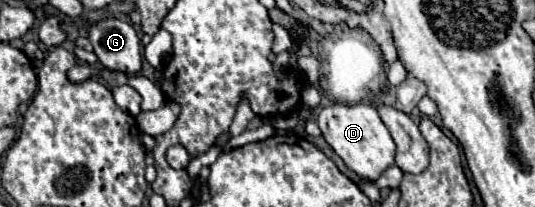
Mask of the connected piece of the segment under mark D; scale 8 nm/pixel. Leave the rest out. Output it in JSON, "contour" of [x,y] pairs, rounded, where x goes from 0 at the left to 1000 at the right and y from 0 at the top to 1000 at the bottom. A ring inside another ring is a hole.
{"contour":[[[621,502],[598,531],[594,551],[594,618],[602,628],[606,676],[624,715],[624,734],[643,773],[643,792],[662,821],[669,850],[680,860],[707,860],[725,802],[736,792],[736,686],[721,618],[721,599],[710,580],[699,512],[688,502]]]}

